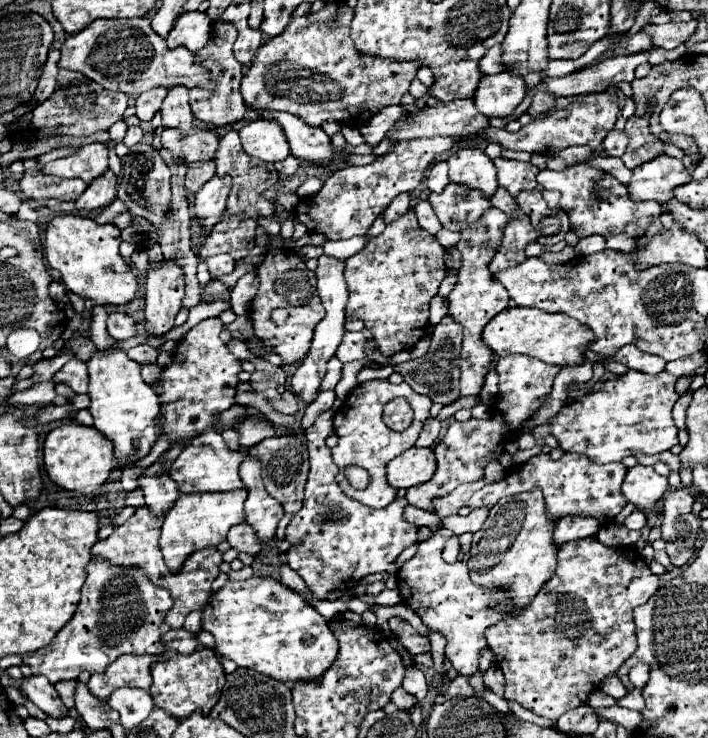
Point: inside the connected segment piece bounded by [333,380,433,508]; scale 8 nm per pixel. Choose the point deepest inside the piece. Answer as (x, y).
(364, 441)

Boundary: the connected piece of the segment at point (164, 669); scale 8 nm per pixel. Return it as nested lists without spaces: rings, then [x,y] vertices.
[[[207,648],[195,650],[189,656],[173,654],[167,660],[159,660],[151,666],[151,674],[153,674],[153,686],[149,688],[149,694],[155,706],[165,710],[177,720],[183,720],[193,712],[201,712],[203,716],[209,716],[211,708],[217,704],[221,690],[225,686],[223,666],[215,658],[215,652]]]

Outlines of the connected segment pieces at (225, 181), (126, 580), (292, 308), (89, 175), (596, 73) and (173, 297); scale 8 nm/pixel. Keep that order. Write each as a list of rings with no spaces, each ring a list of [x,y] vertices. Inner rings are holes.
[[[213,178],[197,194],[193,204],[193,218],[201,226],[201,234],[209,234],[225,212],[225,202],[231,190],[231,178]]]
[[[93,558],[87,566],[87,580],[79,606],[67,628],[45,648],[41,662],[31,664],[33,674],[47,676],[51,684],[61,680],[77,680],[83,670],[105,672],[111,662],[123,654],[163,654],[159,626],[173,606],[169,590],[155,586],[143,570],[133,566],[115,566],[105,558]]]
[[[269,250],[265,254],[265,260],[257,266],[257,274],[261,280],[259,292],[255,300],[251,302],[251,322],[255,330],[255,338],[259,338],[265,346],[273,348],[275,354],[281,356],[283,364],[295,364],[305,358],[309,352],[313,330],[317,322],[325,316],[325,308],[321,306],[319,294],[317,294],[317,278],[315,272],[307,270],[305,262],[289,250]],[[275,308],[285,308],[289,312],[289,318],[285,324],[277,326],[271,320],[271,312]]]
[[[87,144],[77,154],[55,160],[43,168],[45,174],[61,176],[61,178],[81,178],[85,182],[93,182],[101,174],[107,172],[107,148],[105,144]]]
[[[649,52],[631,54],[631,56],[615,56],[603,62],[591,64],[583,70],[577,70],[563,78],[543,78],[545,92],[559,96],[579,96],[579,94],[593,94],[605,90],[611,82],[633,82],[635,68],[647,60]]]
[[[165,260],[159,268],[149,270],[145,288],[145,330],[153,338],[163,338],[175,326],[175,316],[181,310],[183,270]]]

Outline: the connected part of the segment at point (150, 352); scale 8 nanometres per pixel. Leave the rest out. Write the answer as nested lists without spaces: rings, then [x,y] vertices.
[[[139,344],[139,346],[131,348],[127,352],[127,356],[137,360],[139,364],[153,364],[157,360],[157,350],[153,346],[149,346],[149,344]]]

